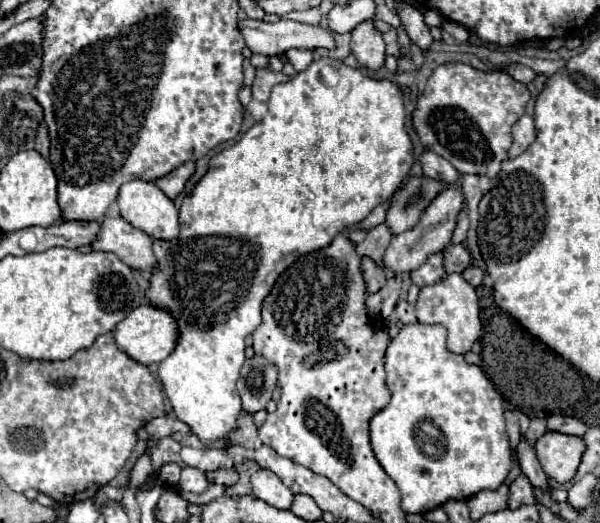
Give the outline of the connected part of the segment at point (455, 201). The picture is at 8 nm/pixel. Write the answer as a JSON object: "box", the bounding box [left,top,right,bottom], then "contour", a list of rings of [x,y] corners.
{"box":[384,189,464,273],"contour":[[[444,189],[444,191],[440,191],[440,195],[436,199],[432,199],[432,203],[426,207],[426,211],[420,217],[418,225],[408,229],[408,231],[404,231],[404,233],[400,233],[400,235],[396,235],[392,239],[390,247],[386,249],[384,261],[386,263],[400,263],[400,265],[404,265],[404,269],[400,273],[410,273],[410,271],[418,269],[426,261],[428,255],[446,249],[450,245],[452,231],[456,227],[456,215],[462,209],[462,203],[464,203],[464,197],[462,197],[460,189]]]}

